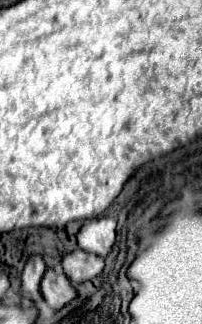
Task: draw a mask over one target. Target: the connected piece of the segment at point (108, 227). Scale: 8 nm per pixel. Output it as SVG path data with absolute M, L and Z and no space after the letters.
M112 217L90 219L80 227L76 239L80 249L106 257L116 241L116 221Z

